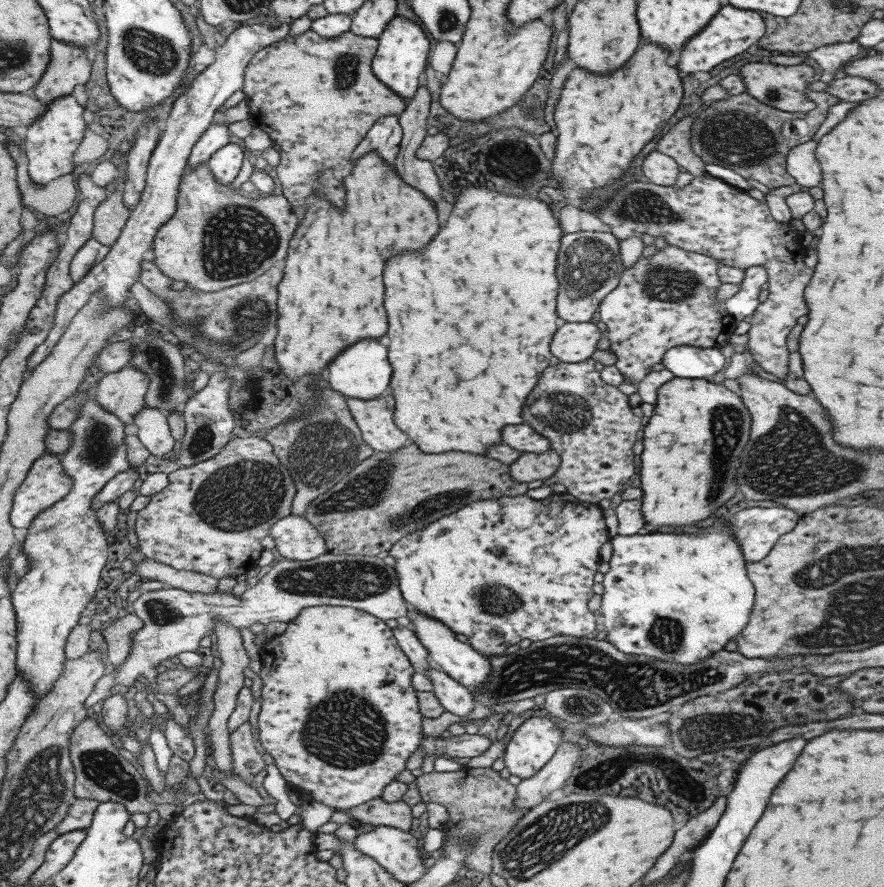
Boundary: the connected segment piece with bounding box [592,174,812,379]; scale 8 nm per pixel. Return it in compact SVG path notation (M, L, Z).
M703 174L693 177L683 188L641 181L623 184L601 206L593 208L592 215L607 225L618 241L629 236L640 238L641 234L653 238L661 236L669 246L685 252L703 253L721 265L743 271L751 266L764 268L768 294L751 314L745 348L749 349L751 360L765 372L777 378L785 377L788 363L786 338L796 325L795 320L808 313L803 293L812 268L803 262L807 250L801 245L800 233L789 223L775 222L766 203Z

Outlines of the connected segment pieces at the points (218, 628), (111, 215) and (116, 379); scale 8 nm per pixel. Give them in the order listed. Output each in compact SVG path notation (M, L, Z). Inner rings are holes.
M213 621L213 634L217 637L217 652L221 660L221 666L218 670L218 679L216 682L216 690L213 694L213 711L208 718L206 724L209 728L209 738L211 741L211 749L213 749L213 760L217 768L223 771L227 776L238 778L236 774L232 774L232 756L229 750L229 730L227 728L228 716L234 710L236 697L239 690L243 687L243 668L249 666L249 656L241 646L242 640L239 629L231 627L229 623L221 623L221 621Z
M115 184L114 190L96 206L93 214L92 236L106 247L121 234L130 214L122 203L120 185Z
M125 366L117 372L105 373L97 383L94 399L125 425L145 406L147 387L148 378L144 372Z

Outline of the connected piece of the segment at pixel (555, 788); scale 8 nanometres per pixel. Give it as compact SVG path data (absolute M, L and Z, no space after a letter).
M563 741L551 758L537 772L521 779L516 785L514 805L527 810L541 801L556 796L569 778L575 762L581 758L581 748L573 742Z

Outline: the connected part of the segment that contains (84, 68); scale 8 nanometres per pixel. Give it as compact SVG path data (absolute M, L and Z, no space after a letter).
M52 38L49 48L50 57L43 76L30 91L30 95L43 105L59 96L71 95L75 86L84 86L92 67L83 47Z

